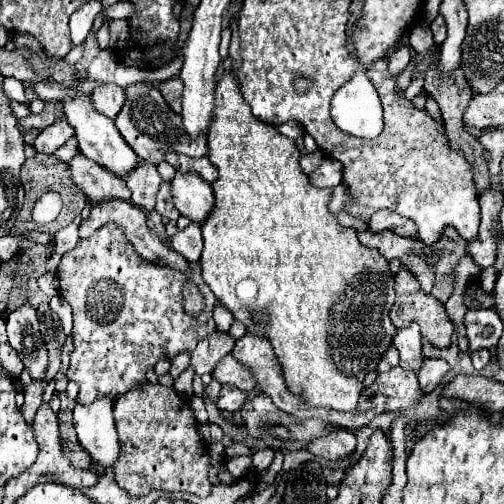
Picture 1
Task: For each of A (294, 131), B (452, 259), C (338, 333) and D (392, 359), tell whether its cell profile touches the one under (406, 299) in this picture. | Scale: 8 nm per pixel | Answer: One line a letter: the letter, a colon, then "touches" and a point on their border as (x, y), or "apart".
A: apart
B: touches (436, 298)
C: touches (392, 304)
D: apart

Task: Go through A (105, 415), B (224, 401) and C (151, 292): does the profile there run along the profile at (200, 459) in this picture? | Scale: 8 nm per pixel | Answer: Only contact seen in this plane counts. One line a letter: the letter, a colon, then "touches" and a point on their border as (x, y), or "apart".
A: touches (117, 435)
B: apart
C: touches (130, 390)

